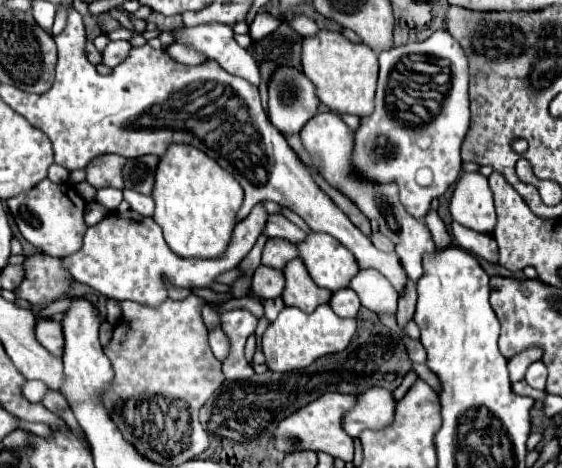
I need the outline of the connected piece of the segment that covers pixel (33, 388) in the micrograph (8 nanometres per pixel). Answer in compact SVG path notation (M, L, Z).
M37 379L35 381L27 381L23 385L23 395L31 403L41 403L41 397L45 397L47 391L49 391L49 387L43 385L43 381L37 381Z

